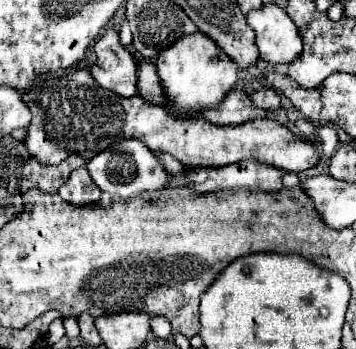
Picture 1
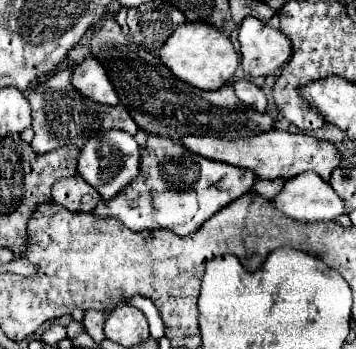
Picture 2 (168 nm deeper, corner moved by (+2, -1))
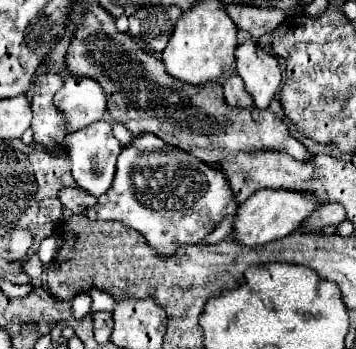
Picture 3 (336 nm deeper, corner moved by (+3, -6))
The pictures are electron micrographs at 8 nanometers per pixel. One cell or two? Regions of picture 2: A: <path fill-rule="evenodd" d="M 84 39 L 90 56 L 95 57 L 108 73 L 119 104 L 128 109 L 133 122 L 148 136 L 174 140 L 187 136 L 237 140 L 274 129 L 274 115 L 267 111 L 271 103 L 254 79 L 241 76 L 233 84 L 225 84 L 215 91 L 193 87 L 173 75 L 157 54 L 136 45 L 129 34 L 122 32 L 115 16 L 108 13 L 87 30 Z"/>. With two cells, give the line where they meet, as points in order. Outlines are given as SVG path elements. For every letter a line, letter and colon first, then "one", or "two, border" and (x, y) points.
A: two, border (232, 84), (233, 92), (245, 105), (258, 111), (267, 111)

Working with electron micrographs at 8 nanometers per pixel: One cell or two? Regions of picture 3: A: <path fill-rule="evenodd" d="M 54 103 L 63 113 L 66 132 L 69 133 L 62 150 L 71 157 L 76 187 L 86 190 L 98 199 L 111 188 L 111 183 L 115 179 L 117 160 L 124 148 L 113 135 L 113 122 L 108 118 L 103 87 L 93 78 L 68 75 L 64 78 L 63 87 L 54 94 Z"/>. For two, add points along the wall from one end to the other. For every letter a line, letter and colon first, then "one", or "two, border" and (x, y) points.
A: two, border (107, 118), (101, 118), (89, 123), (69, 134)

